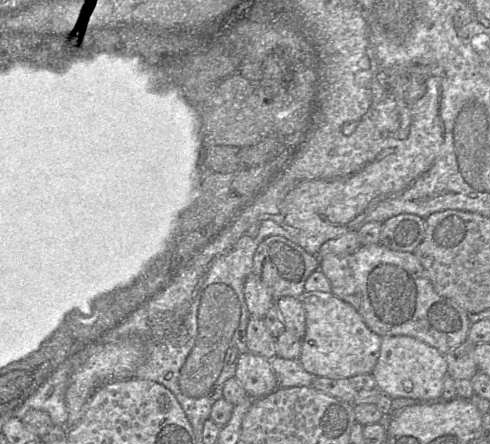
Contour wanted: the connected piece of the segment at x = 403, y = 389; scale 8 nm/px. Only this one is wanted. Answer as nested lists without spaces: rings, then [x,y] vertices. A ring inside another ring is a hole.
[[[409,336],[381,337],[380,355],[372,371],[376,387],[394,398],[438,400],[442,398],[448,366],[445,355],[434,347]]]

